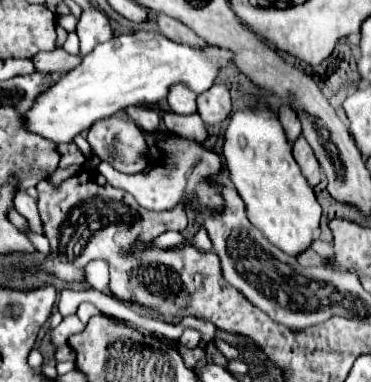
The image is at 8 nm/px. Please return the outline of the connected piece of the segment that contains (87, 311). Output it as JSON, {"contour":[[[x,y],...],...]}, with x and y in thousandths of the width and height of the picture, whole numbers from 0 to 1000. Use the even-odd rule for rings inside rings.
{"contour":[[[221,791],[216,801],[210,801],[210,812],[205,812],[205,827],[232,848],[253,822],[270,822],[270,812],[259,806],[259,801],[248,801],[243,791]]]}

